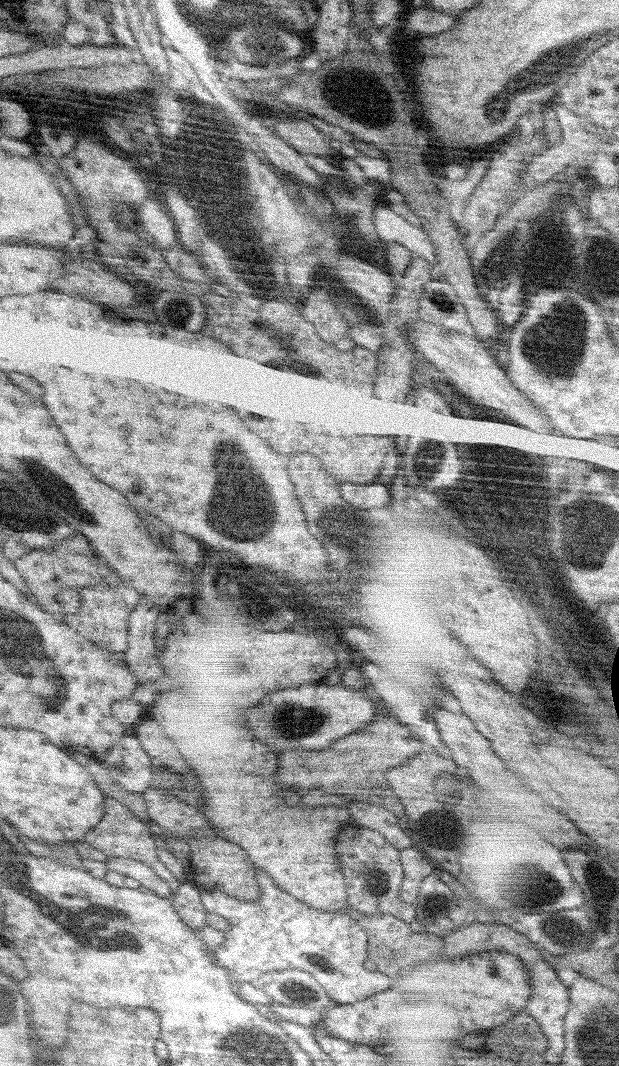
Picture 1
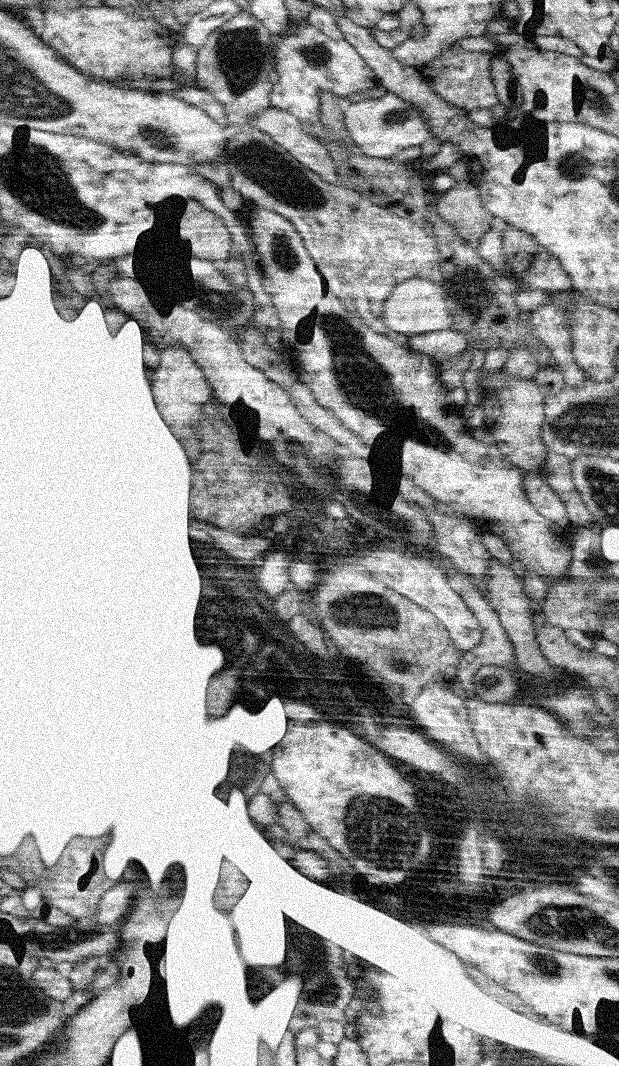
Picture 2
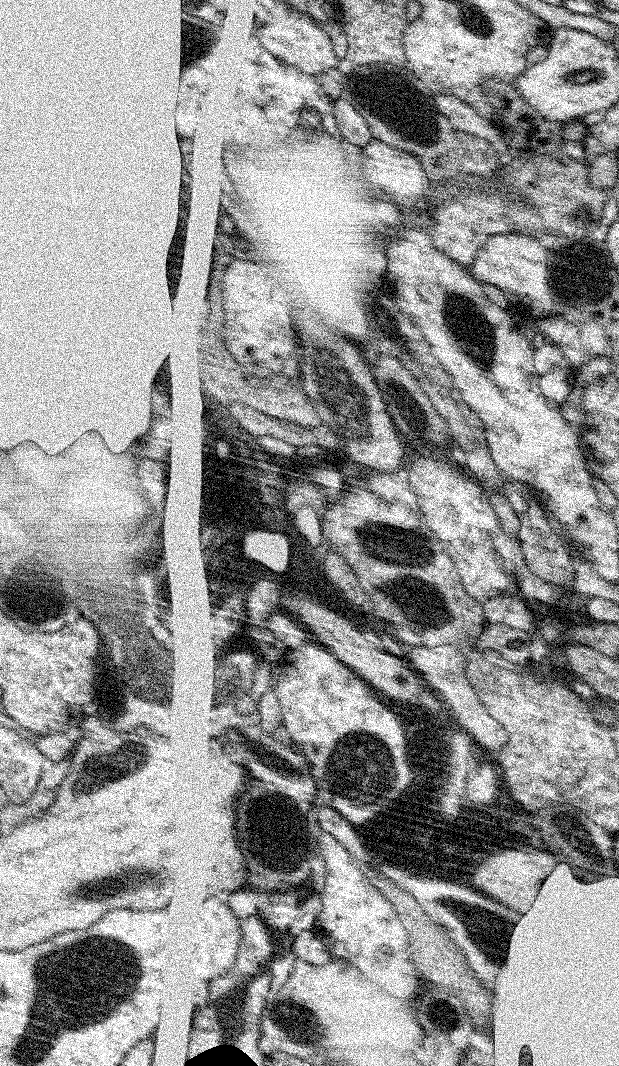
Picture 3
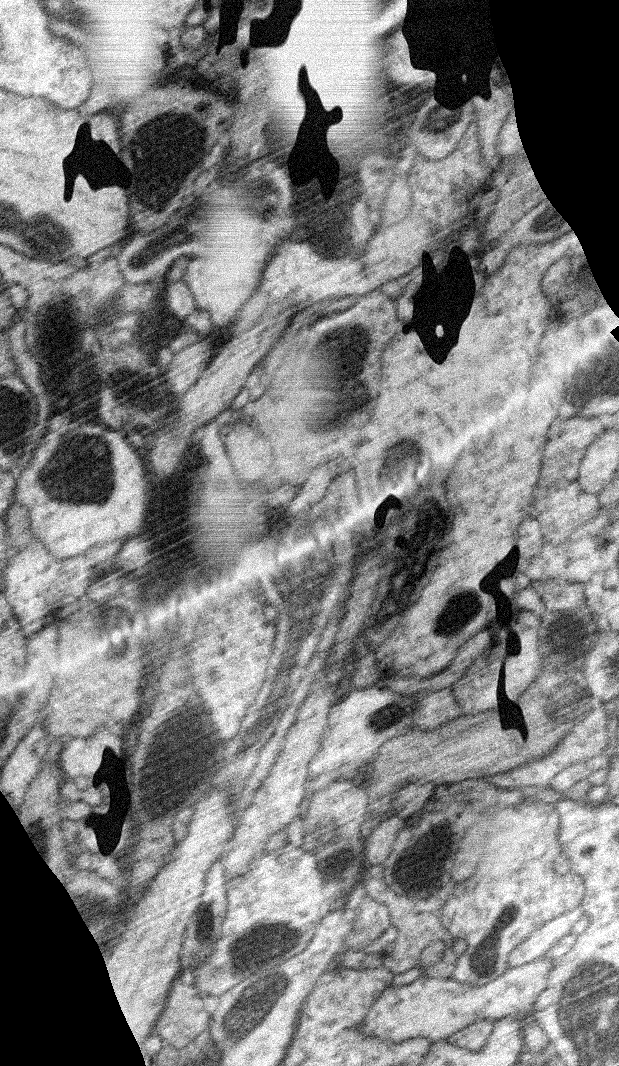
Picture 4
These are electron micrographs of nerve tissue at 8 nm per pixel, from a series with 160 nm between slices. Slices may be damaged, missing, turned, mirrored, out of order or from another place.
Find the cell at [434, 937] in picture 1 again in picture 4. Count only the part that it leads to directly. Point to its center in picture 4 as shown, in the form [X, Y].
[418, 922]

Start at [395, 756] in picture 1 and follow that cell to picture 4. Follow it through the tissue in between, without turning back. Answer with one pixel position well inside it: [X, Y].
[486, 745]

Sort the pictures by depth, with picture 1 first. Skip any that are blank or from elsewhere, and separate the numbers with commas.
1, 4, 3, 2

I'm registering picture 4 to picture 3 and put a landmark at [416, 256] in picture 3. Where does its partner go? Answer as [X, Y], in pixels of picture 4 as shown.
[412, 696]

